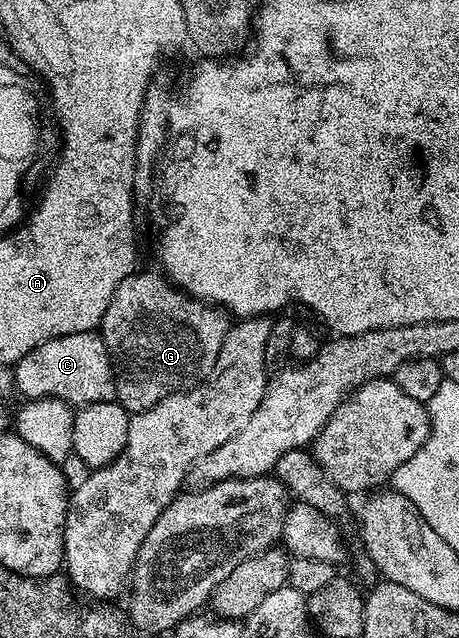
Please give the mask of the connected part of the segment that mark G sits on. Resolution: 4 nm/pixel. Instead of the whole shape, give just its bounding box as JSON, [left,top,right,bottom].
[98,270,230,414]

